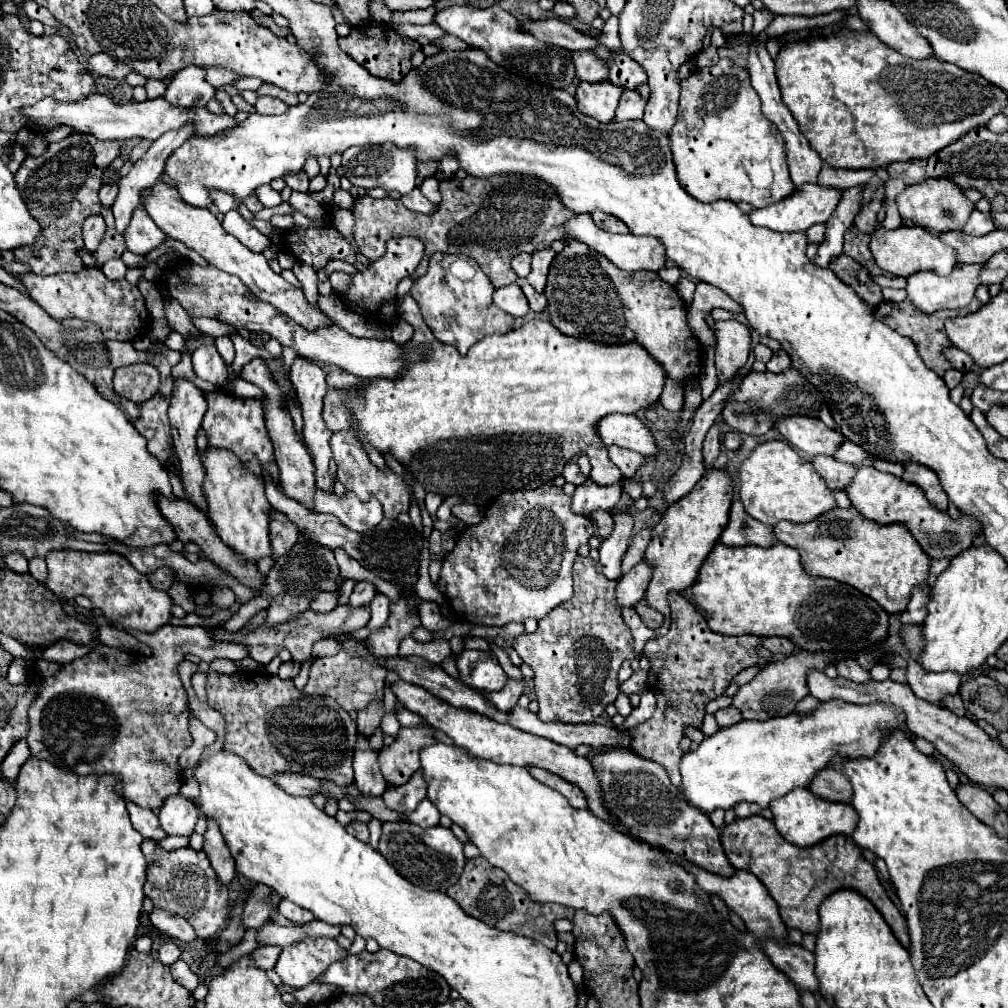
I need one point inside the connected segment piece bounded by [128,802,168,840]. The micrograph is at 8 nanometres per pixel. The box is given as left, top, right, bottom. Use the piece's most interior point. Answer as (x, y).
(145, 821)

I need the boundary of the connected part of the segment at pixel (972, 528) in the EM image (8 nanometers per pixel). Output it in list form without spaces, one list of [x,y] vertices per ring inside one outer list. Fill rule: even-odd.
[[[860,466],[852,484],[846,488],[846,492],[848,492],[854,508],[858,512],[862,512],[866,518],[870,518],[878,524],[894,524],[894,522],[904,524],[910,530],[910,534],[914,536],[914,540],[920,544],[920,548],[932,560],[958,556],[962,550],[972,546],[974,538],[982,530],[980,522],[974,520],[972,516],[960,514],[960,518],[954,520],[954,518],[950,518],[948,512],[942,512],[936,506],[932,506],[918,486],[904,482],[892,474],[878,472],[872,466]]]

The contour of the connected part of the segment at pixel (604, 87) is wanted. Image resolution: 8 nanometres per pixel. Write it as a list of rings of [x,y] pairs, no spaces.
[[[580,82],[576,90],[578,108],[582,114],[592,116],[594,120],[612,122],[622,92],[624,88],[618,88],[610,82],[598,82],[598,84]]]

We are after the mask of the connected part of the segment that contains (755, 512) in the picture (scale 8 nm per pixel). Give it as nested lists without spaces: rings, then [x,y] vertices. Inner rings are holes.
[[[772,440],[760,444],[740,466],[740,482],[740,500],[746,512],[770,526],[780,520],[804,524],[818,518],[822,512],[836,508],[832,490],[812,468],[812,462],[796,452],[788,442]]]

